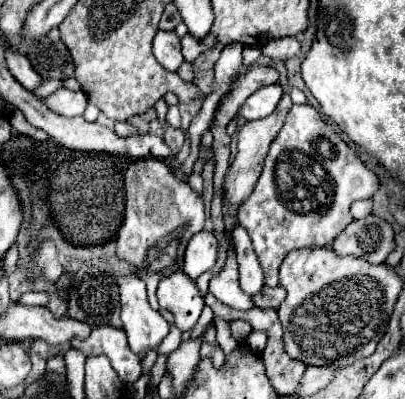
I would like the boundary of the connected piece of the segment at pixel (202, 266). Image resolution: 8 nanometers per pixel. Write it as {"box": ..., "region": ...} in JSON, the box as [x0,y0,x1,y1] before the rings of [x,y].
{"box":[183,230,217,280],"region":[[[209,230],[197,232],[187,244],[183,272],[189,278],[197,280],[197,276],[211,270],[215,266],[215,262],[217,262],[217,238],[215,238],[215,234]]]}

